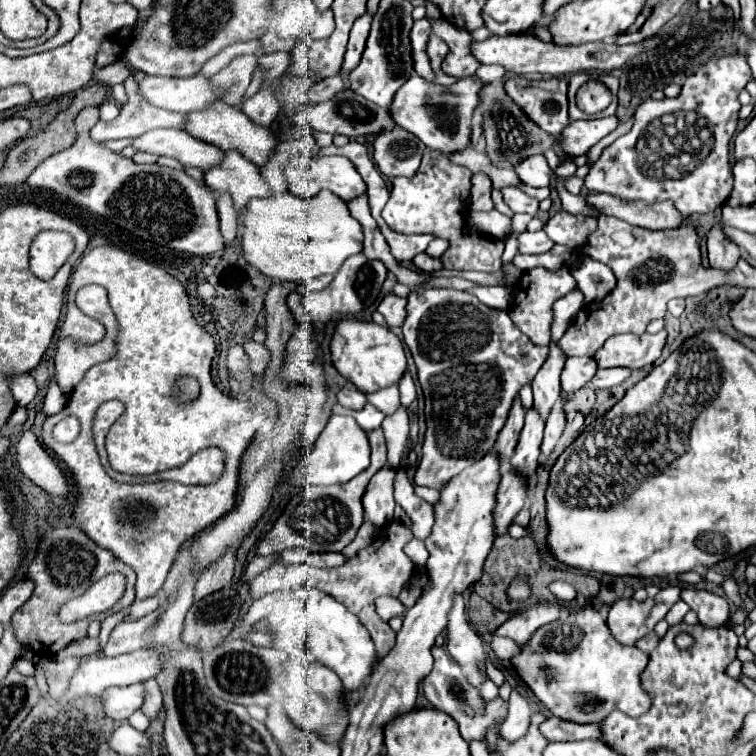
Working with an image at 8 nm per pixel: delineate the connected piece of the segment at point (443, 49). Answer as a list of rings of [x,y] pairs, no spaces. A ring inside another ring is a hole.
[[[433,34],[431,40],[429,40],[429,46],[427,46],[427,54],[429,54],[429,58],[431,58],[433,70],[439,72],[439,70],[441,70],[441,62],[443,62],[443,58],[445,58],[445,54],[447,54],[447,44],[445,44],[439,36]]]

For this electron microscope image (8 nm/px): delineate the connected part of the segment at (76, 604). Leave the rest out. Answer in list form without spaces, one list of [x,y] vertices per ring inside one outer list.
[[[109,574],[101,578],[95,586],[91,586],[85,596],[79,596],[77,600],[71,600],[61,608],[59,616],[63,622],[77,622],[81,618],[87,618],[91,614],[99,614],[109,610],[125,592],[125,576],[121,574]]]

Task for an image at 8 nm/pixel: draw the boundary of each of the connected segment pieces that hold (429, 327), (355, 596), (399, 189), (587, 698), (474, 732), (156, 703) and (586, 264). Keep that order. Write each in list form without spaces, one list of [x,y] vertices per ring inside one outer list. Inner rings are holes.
[[[359,196],[357,200],[351,200],[347,206],[349,206],[351,216],[359,220],[359,224],[363,226],[363,232],[365,232],[363,254],[369,260],[381,260],[385,268],[395,274],[399,284],[413,288],[407,298],[409,300],[407,320],[409,324],[417,324],[417,328],[403,328],[403,336],[419,372],[419,382],[425,394],[425,416],[427,416],[423,456],[415,472],[415,484],[431,486],[439,490],[439,486],[445,484],[445,480],[451,480],[453,476],[457,476],[457,472],[465,470],[469,464],[475,464],[477,460],[481,460],[481,456],[485,456],[485,452],[493,448],[497,434],[505,424],[505,416],[509,416],[509,404],[513,404],[513,396],[521,390],[521,386],[533,380],[533,376],[545,362],[547,348],[537,348],[531,340],[527,340],[527,336],[519,332],[515,324],[509,320],[507,312],[501,312],[497,320],[497,310],[481,304],[477,296],[469,292],[449,290],[449,288],[423,288],[423,284],[433,280],[435,276],[411,270],[393,258],[389,244],[385,244],[385,238],[381,236],[377,222],[373,220],[369,212],[367,196]],[[485,324],[491,324],[489,332],[485,332]]]
[[[393,522],[387,524],[371,542],[371,546],[363,548],[357,556],[349,558],[343,566],[337,568],[327,568],[327,570],[313,570],[313,574],[307,580],[307,586],[319,588],[323,592],[327,592],[329,596],[333,596],[337,602],[341,602],[351,614],[355,614],[359,618],[359,622],[369,630],[369,634],[373,636],[375,648],[377,652],[381,652],[381,656],[385,656],[393,644],[395,644],[395,636],[393,630],[389,628],[389,624],[385,624],[377,612],[375,612],[375,598],[377,596],[397,596],[401,592],[401,588],[413,578],[415,572],[415,564],[411,562],[411,558],[403,552],[403,546],[411,540],[411,530],[405,528],[401,522]]]
[[[427,148],[423,152],[423,162],[413,178],[391,180],[391,184],[393,184],[391,198],[383,210],[383,218],[395,232],[405,232],[405,234],[433,232],[439,238],[447,238],[451,242],[451,246],[441,256],[441,260],[445,260],[445,268],[495,272],[501,268],[503,240],[487,240],[485,234],[471,230],[465,224],[469,180],[471,180],[469,168],[457,166],[445,154]]]
[[[583,608],[579,612],[569,614],[563,620],[555,620],[547,626],[541,626],[533,634],[533,638],[521,644],[519,648],[521,648],[519,654],[515,654],[509,660],[515,674],[531,688],[537,700],[545,704],[545,708],[561,720],[589,724],[589,722],[601,722],[613,710],[621,710],[627,716],[641,716],[643,712],[649,710],[649,696],[645,696],[639,682],[639,674],[647,666],[647,654],[635,646],[619,644],[613,638],[605,618],[593,608]]]
[[[433,646],[433,658],[435,658],[435,664],[433,664],[433,672],[429,676],[425,676],[423,680],[423,694],[425,698],[429,700],[429,704],[441,712],[447,712],[457,724],[459,724],[459,730],[461,730],[461,736],[471,742],[471,740],[485,740],[485,732],[487,728],[493,724],[493,722],[503,722],[505,716],[507,716],[507,702],[503,702],[501,698],[485,704],[479,696],[479,690],[473,688],[463,672],[459,670],[459,664],[453,662],[449,658],[449,654],[445,654],[445,648],[441,646]]]
[[[147,680],[145,686],[149,688],[149,696],[147,696],[147,700],[145,700],[141,710],[149,718],[149,722],[153,722],[153,720],[157,720],[159,712],[163,710],[163,696],[161,696],[161,690],[159,690],[155,680]]]
[[[577,258],[571,266],[577,288],[585,296],[585,304],[593,300],[603,300],[615,288],[615,274],[601,262],[591,262],[587,258]]]

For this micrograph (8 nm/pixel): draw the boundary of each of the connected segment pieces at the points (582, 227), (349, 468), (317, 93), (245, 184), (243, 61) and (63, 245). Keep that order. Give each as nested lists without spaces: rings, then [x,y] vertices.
[[[557,212],[543,224],[547,236],[555,244],[563,244],[569,248],[577,248],[579,244],[585,244],[585,238],[593,228],[597,228],[597,220],[589,216],[573,216],[567,212]]]
[[[331,416],[325,430],[319,434],[315,448],[301,458],[299,470],[303,476],[295,476],[293,480],[299,486],[345,484],[369,468],[369,454],[367,434],[361,430],[361,426],[351,416]]]
[[[331,76],[331,78],[317,82],[309,90],[309,100],[311,102],[325,102],[325,100],[331,100],[335,94],[339,94],[343,90],[347,90],[347,80],[343,76]]]
[[[225,152],[225,160],[217,168],[205,172],[205,182],[211,190],[231,194],[237,212],[243,212],[251,198],[271,196],[271,188],[263,180],[259,168],[249,164],[239,152]]]
[[[237,56],[211,80],[213,84],[221,84],[221,88],[225,88],[225,102],[235,106],[241,102],[241,96],[245,94],[255,68],[257,56]]]
[[[45,230],[37,234],[31,244],[31,272],[41,280],[51,280],[71,256],[73,248],[75,242],[67,232]]]

